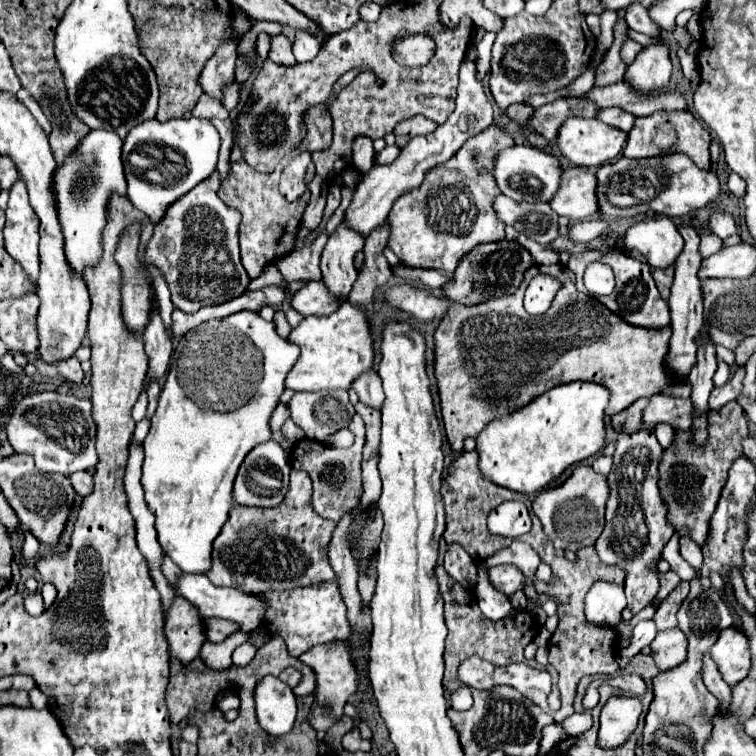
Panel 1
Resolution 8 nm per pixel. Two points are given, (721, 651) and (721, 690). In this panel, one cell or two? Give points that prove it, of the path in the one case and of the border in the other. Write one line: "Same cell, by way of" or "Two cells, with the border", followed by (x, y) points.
Two cells, with the border (709, 653), (712, 660), (716, 663), (724, 682), (727, 682), (732, 687)

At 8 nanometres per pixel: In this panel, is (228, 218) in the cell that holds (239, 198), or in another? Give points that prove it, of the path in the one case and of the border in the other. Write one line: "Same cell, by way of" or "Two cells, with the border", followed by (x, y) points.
Two cells, with the border (222, 180), (218, 196), (224, 201), (224, 204), (235, 208), (242, 215), (239, 227), (239, 249), (242, 264), (251, 279)

